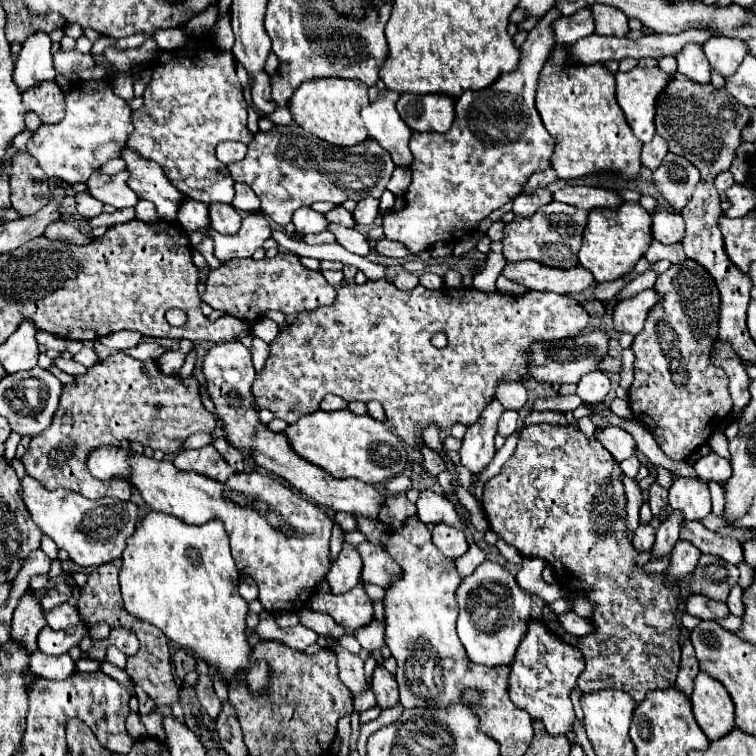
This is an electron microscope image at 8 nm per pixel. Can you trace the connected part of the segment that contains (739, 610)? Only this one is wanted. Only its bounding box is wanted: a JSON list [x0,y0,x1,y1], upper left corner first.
[726,586,746,616]

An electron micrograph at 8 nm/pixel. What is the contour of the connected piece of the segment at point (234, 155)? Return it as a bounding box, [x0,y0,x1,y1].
[216,142,248,164]

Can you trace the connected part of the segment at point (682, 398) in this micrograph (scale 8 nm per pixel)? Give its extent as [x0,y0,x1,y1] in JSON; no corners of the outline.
[628,258,732,460]

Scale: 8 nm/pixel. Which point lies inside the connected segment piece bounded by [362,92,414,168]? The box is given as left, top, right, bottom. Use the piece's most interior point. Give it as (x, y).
(384, 124)

